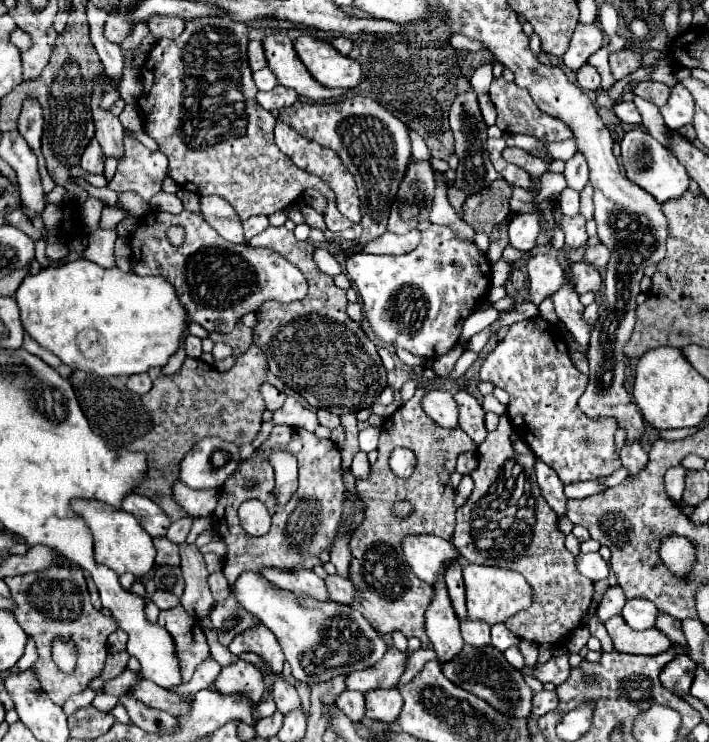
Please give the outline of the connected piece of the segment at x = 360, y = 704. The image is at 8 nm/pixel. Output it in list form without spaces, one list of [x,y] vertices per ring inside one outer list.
[[[343,691],[337,697],[337,707],[349,715],[349,719],[353,719],[355,723],[365,719],[365,695],[357,693],[357,691]]]

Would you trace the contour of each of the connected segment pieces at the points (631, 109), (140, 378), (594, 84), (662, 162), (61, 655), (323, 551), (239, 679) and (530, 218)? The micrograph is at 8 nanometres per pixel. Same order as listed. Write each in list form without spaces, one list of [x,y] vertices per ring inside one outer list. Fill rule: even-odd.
[[[619,101],[615,107],[613,107],[617,119],[621,123],[627,123],[627,125],[641,125],[641,113],[637,111],[635,103],[633,101]]]
[[[139,373],[139,375],[131,375],[129,381],[127,381],[127,387],[133,391],[133,393],[147,393],[151,389],[151,379],[147,373]]]
[[[585,65],[577,71],[577,83],[585,89],[585,91],[597,91],[599,89],[599,73],[595,71],[595,67]]]
[[[631,129],[621,139],[621,159],[627,169],[627,177],[637,183],[641,189],[651,193],[659,203],[669,201],[673,197],[681,197],[689,189],[689,175],[685,167],[677,161],[677,157],[665,149],[659,141],[655,141],[647,131],[643,129]]]
[[[57,639],[53,643],[53,661],[57,663],[57,667],[61,667],[61,671],[73,671],[73,665],[75,665],[75,645],[69,643],[69,641]]]
[[[295,429],[293,439],[287,445],[287,451],[299,459],[299,489],[291,495],[285,505],[275,503],[273,487],[273,467],[267,461],[267,455],[253,455],[251,461],[243,461],[233,477],[225,481],[221,489],[221,501],[213,511],[213,521],[223,543],[227,545],[227,555],[223,557],[223,575],[233,589],[235,581],[243,571],[261,573],[265,567],[275,569],[313,569],[317,565],[329,563],[329,555],[335,543],[335,537],[341,531],[343,521],[343,501],[347,499],[347,489],[341,479],[341,453],[339,447],[331,439],[319,439],[305,429]],[[257,479],[259,485],[253,489],[245,487],[245,481]],[[247,499],[259,499],[267,505],[273,515],[271,531],[263,537],[253,537],[243,531],[239,525],[237,509]]]
[[[237,661],[231,667],[223,667],[215,683],[223,695],[247,695],[249,705],[253,709],[253,719],[259,721],[255,709],[265,693],[265,683],[263,683],[263,675],[253,665],[245,661]]]
[[[515,215],[509,223],[509,239],[511,245],[519,251],[531,251],[537,247],[539,235],[539,221],[537,215]]]

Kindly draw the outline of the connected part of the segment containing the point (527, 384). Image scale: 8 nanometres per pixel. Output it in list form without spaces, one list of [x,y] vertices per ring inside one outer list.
[[[541,317],[531,319],[531,321],[521,321],[513,324],[507,331],[505,341],[501,341],[483,361],[479,377],[483,381],[493,381],[497,387],[509,393],[509,405],[507,405],[507,415],[509,421],[515,429],[515,433],[531,447],[537,459],[547,463],[551,469],[557,471],[559,479],[565,485],[577,483],[577,481],[595,481],[599,477],[609,477],[613,471],[621,469],[621,459],[617,453],[615,445],[615,431],[617,431],[617,421],[609,417],[601,419],[591,419],[587,417],[577,401],[583,395],[589,377],[585,373],[579,373],[575,365],[569,359],[561,329]]]

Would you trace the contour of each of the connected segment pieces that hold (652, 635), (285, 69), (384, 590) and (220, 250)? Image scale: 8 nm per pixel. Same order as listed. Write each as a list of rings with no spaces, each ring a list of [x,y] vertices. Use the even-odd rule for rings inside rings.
[[[615,615],[609,621],[605,621],[605,627],[619,653],[659,655],[659,653],[665,653],[673,645],[673,641],[669,641],[669,637],[663,635],[655,627],[647,629],[647,631],[633,631],[621,615]]]
[[[269,35],[263,41],[265,55],[269,61],[269,67],[275,71],[277,79],[281,85],[295,89],[301,97],[319,101],[319,99],[329,99],[329,97],[339,97],[345,95],[349,89],[329,89],[319,85],[311,73],[305,69],[305,65],[299,61],[293,41],[287,35]]]
[[[417,387],[415,395],[395,411],[381,427],[379,437],[379,459],[371,465],[367,477],[355,481],[355,489],[359,497],[365,501],[365,521],[351,537],[351,563],[349,563],[349,579],[353,581],[357,601],[353,609],[357,609],[379,633],[387,635],[393,631],[401,631],[405,637],[417,637],[423,645],[427,645],[425,633],[425,611],[433,601],[433,587],[421,587],[421,581],[413,575],[401,555],[401,543],[407,535],[437,535],[441,539],[451,539],[453,521],[455,521],[455,489],[451,487],[449,475],[455,471],[455,461],[461,453],[477,451],[477,445],[469,439],[463,429],[443,429],[439,427],[421,407],[421,399],[425,397],[427,387]],[[395,447],[407,447],[415,453],[415,469],[411,477],[401,479],[389,467],[389,457]],[[395,501],[411,501],[415,511],[409,519],[397,521],[391,515],[391,507]]]
[[[149,211],[133,231],[129,245],[131,271],[137,275],[169,277],[191,321],[199,323],[209,333],[231,333],[235,323],[245,313],[255,313],[267,299],[291,303],[307,293],[303,273],[287,259],[269,249],[233,245],[225,241],[213,227],[209,227],[201,215],[191,211],[183,211],[179,215]],[[171,225],[185,227],[185,243],[181,247],[173,247],[167,241],[167,229]]]

